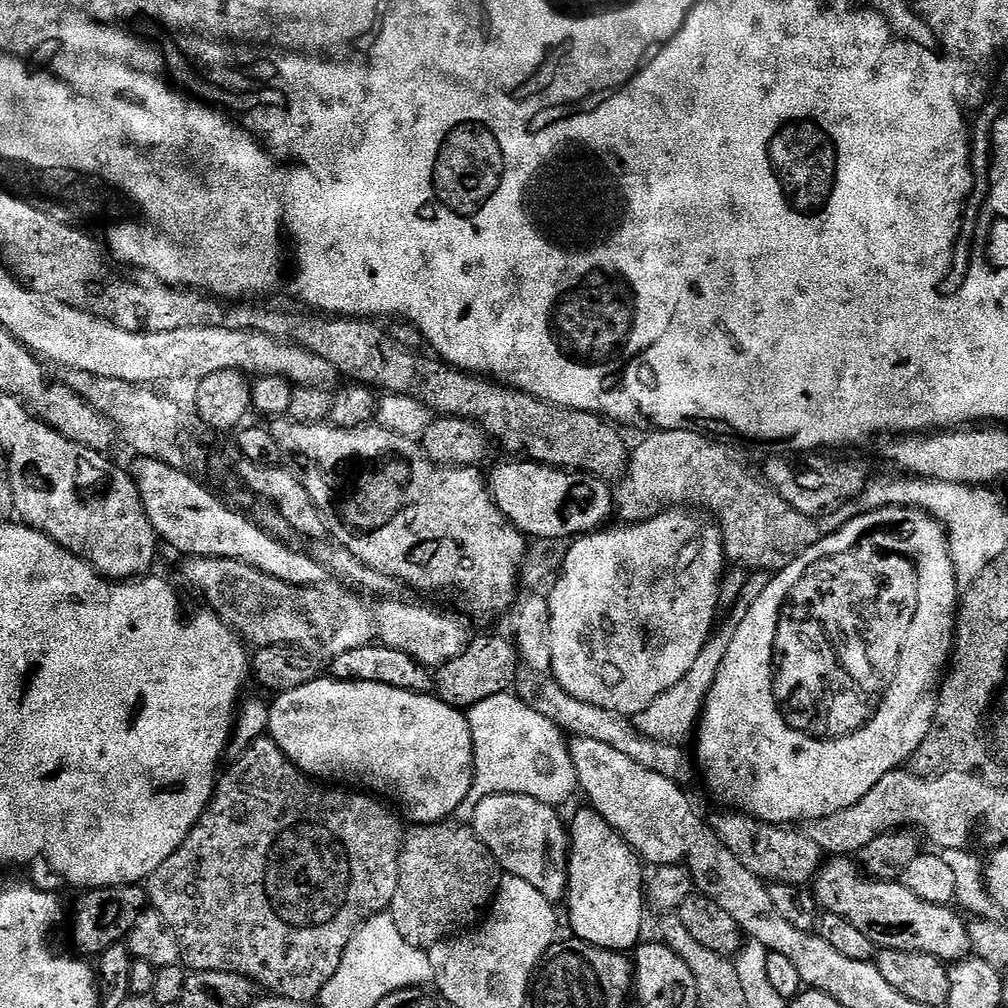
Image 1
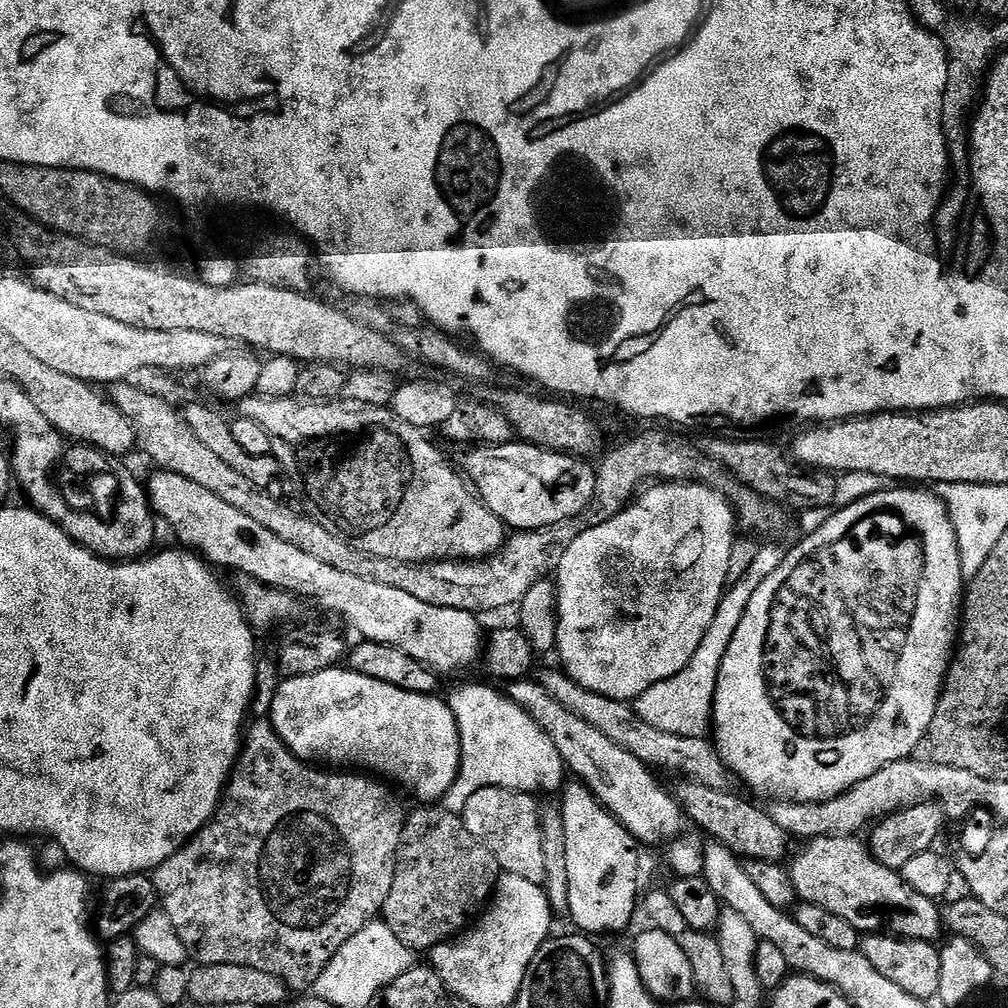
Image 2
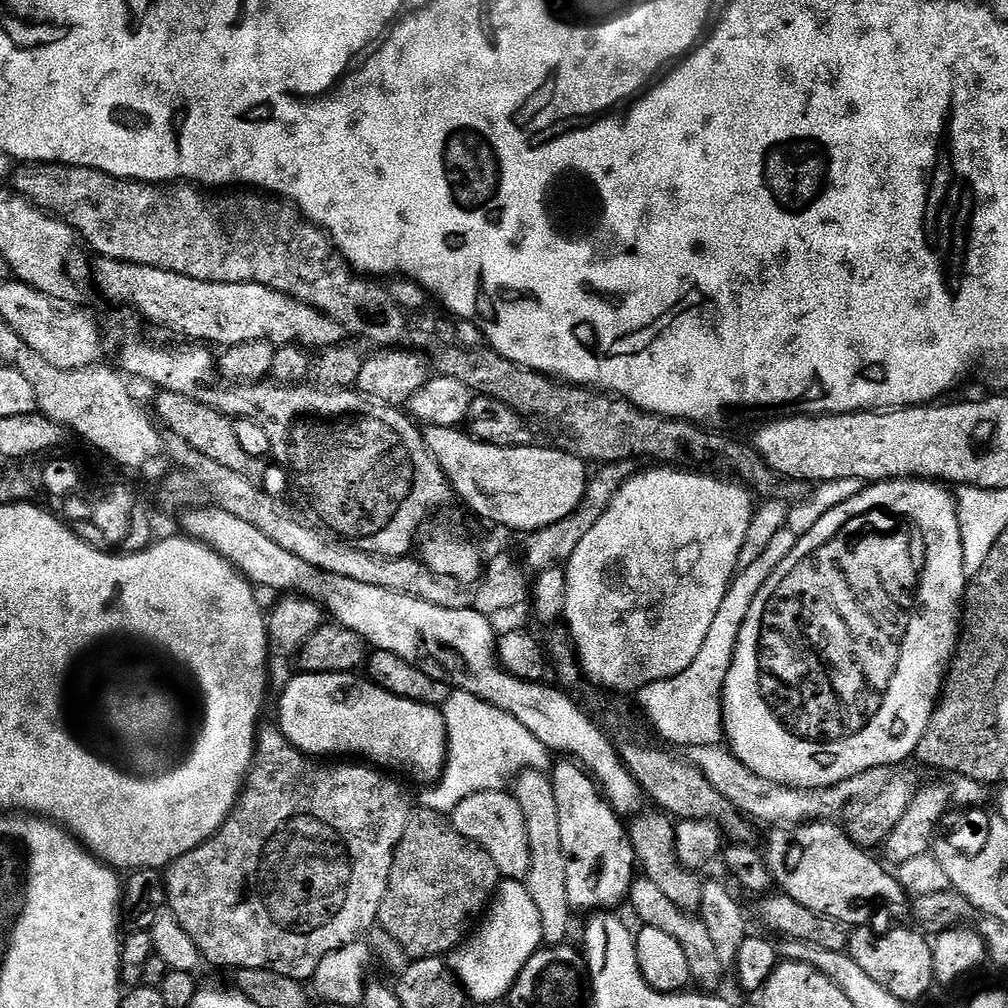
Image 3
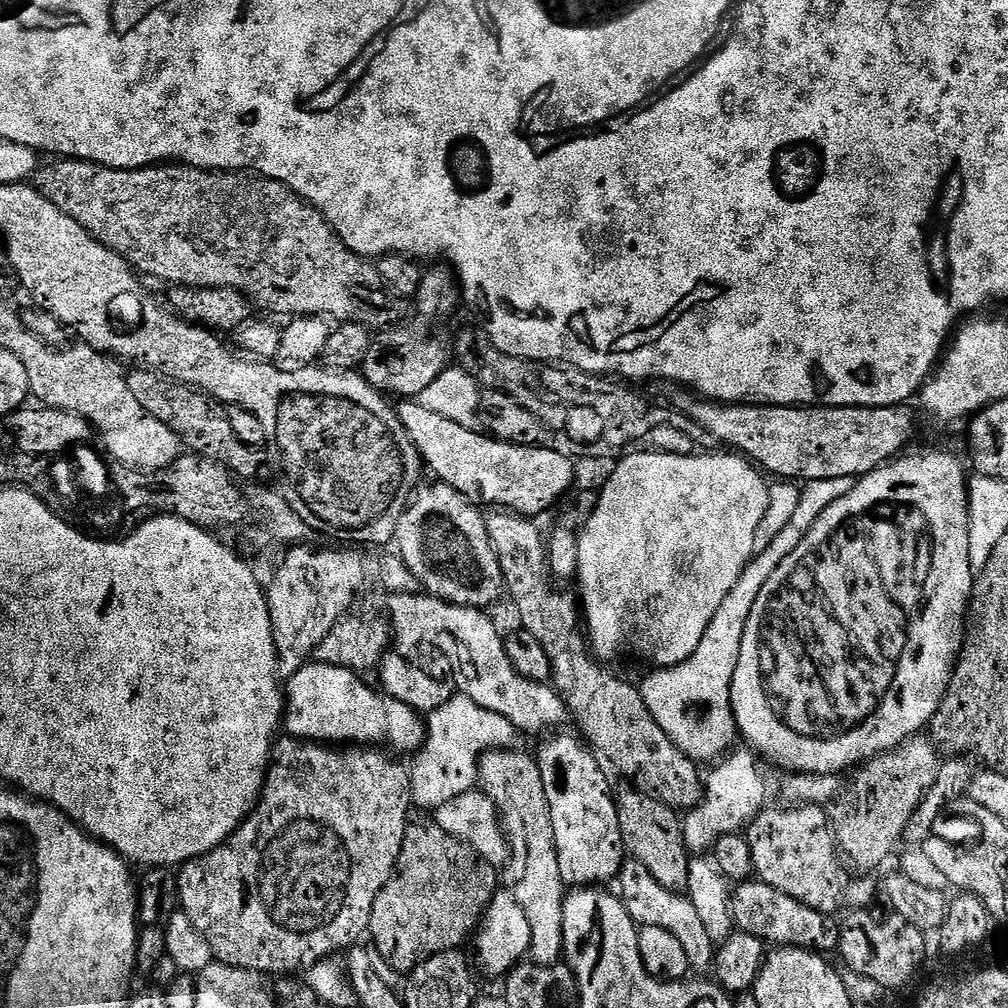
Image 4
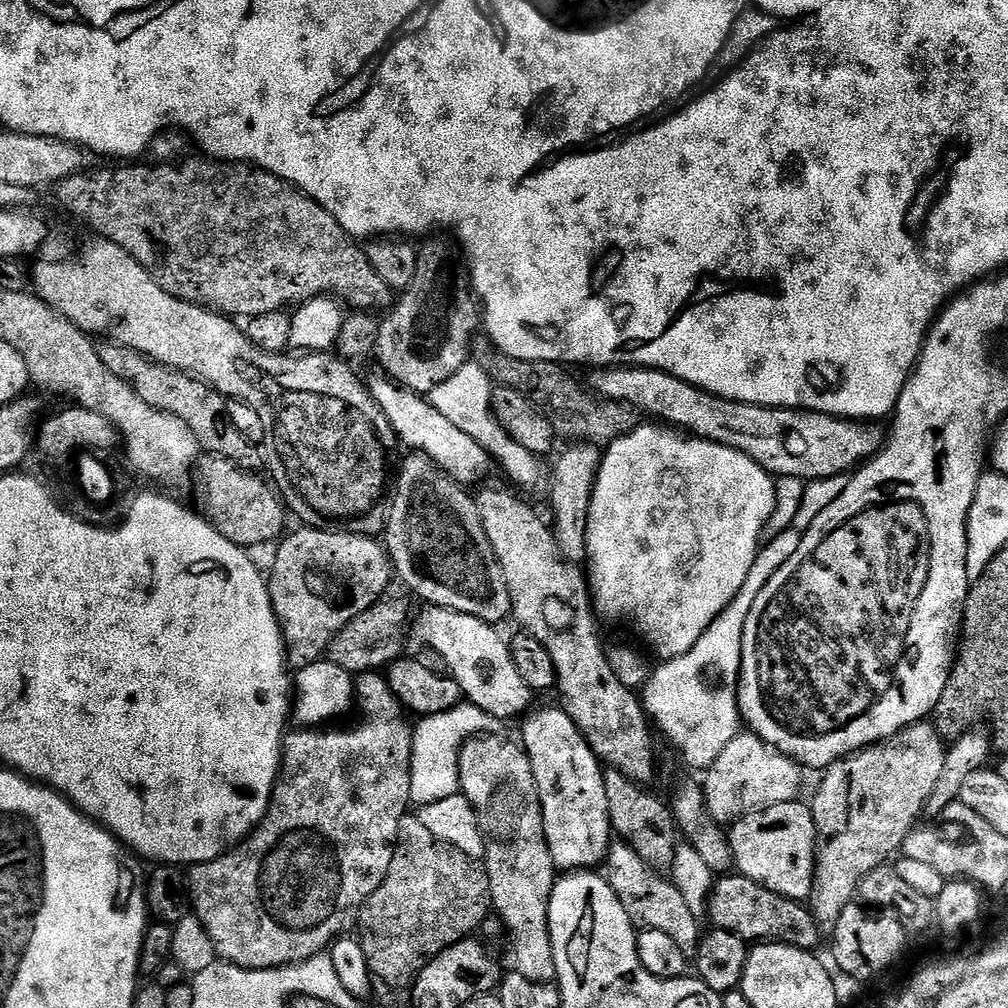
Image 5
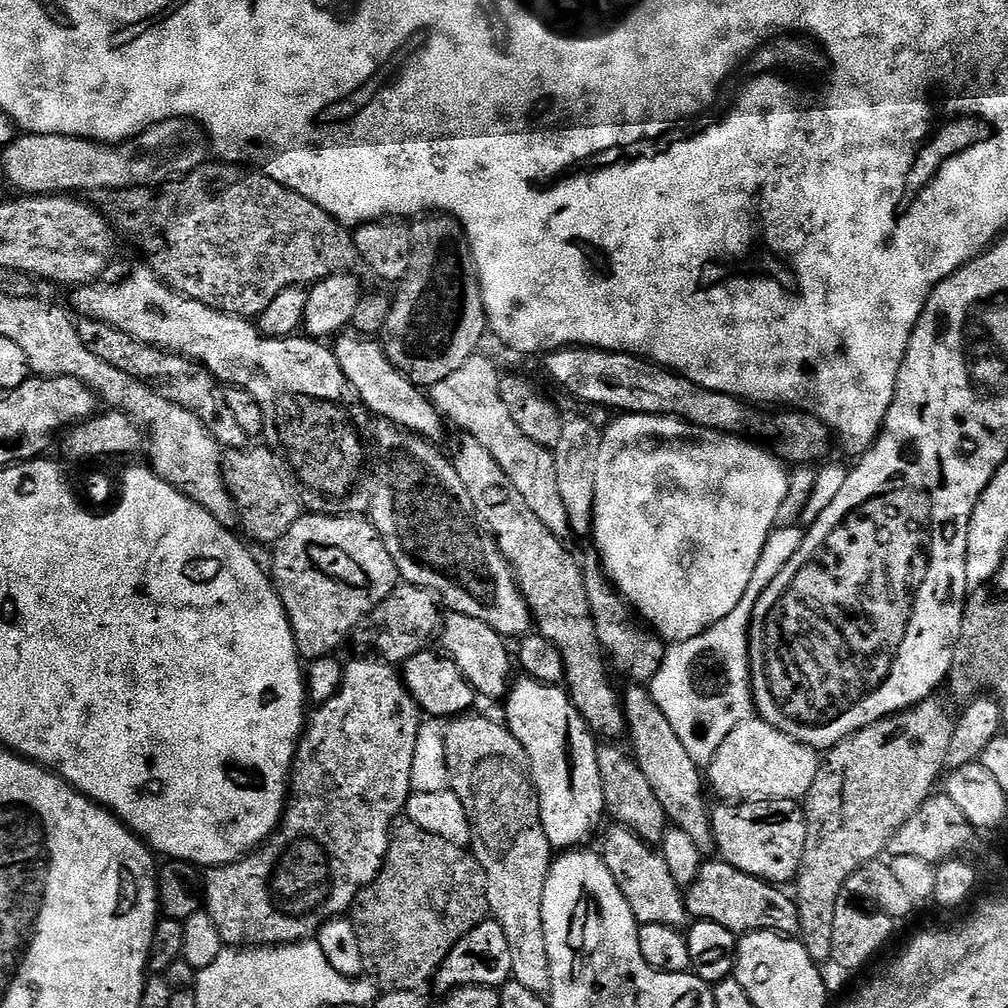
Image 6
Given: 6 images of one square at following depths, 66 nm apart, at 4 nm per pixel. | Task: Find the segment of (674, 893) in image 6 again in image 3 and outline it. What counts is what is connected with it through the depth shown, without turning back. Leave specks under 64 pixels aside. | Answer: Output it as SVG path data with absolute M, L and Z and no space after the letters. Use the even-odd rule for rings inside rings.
M643 878L633 879L632 889L628 891L627 903L636 907L636 912L640 915L641 920L639 923L643 927L666 930L666 934L670 934L670 938L678 938L678 946L682 946L682 950L686 954L686 962L690 962L692 984L697 989L708 994L715 993L719 989L716 987L723 982L726 969L718 958L714 942L710 939L710 930L706 930L699 915L678 910L678 906L674 906L674 902L670 902L670 898L666 898L666 894L662 894L662 890L658 890L658 886L654 886L654 882Z

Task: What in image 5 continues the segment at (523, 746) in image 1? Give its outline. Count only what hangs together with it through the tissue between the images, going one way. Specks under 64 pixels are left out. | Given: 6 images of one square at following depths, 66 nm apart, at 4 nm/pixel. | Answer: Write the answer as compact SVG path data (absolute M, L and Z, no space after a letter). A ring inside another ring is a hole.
M461 702L457 708L446 710L442 714L425 716L415 725L412 733L412 765L410 766L410 794L412 804L423 806L442 802L442 798L450 798L460 792L460 751L467 740L476 736L492 734L497 731L498 721L488 712L467 702Z

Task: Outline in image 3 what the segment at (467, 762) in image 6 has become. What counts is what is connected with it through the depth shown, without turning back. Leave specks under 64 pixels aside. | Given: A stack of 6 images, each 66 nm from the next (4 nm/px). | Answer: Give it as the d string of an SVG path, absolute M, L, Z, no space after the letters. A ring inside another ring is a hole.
M529 770L515 777L514 795L518 806L524 811L528 831L528 845L532 851L532 865L526 877L528 893L538 906L542 918L544 944L562 944L569 939L568 927L572 924L574 909L566 894L566 862L562 858L562 837L558 835L558 804L554 802L554 786L549 773L544 770Z

